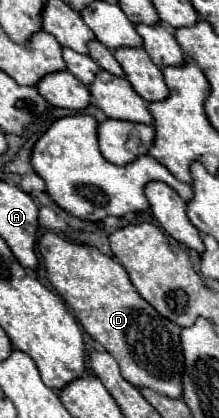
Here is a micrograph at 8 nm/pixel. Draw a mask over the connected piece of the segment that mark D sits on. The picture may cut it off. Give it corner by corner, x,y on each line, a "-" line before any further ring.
57,232
41,234
37,250
43,258
49,282
69,304
85,332
117,360
121,376
133,386
147,386
159,394
181,398
181,328
139,296
125,268
95,246
71,242

